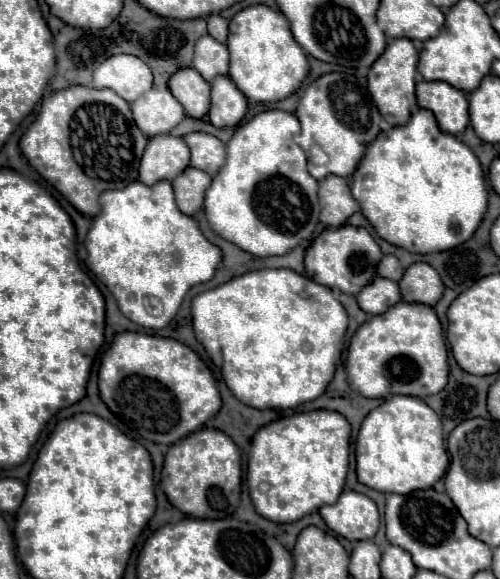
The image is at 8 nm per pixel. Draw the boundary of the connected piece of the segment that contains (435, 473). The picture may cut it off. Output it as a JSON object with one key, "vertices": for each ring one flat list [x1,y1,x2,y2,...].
{"vertices":[[390,396,384,404,374,408,362,422,356,438,356,472,358,480,380,492,406,494,418,488,432,488,448,468,448,452,444,448,444,434,440,416,414,396]]}

